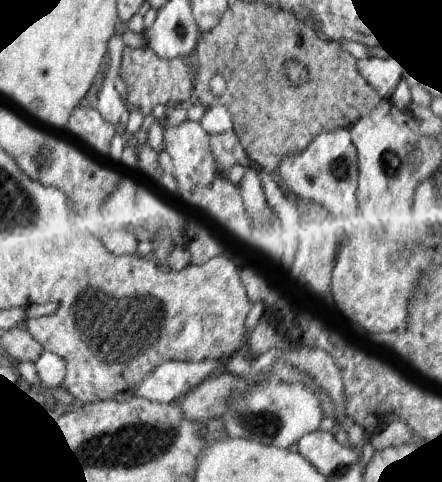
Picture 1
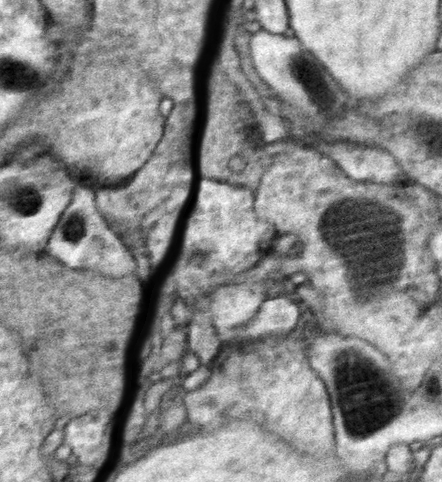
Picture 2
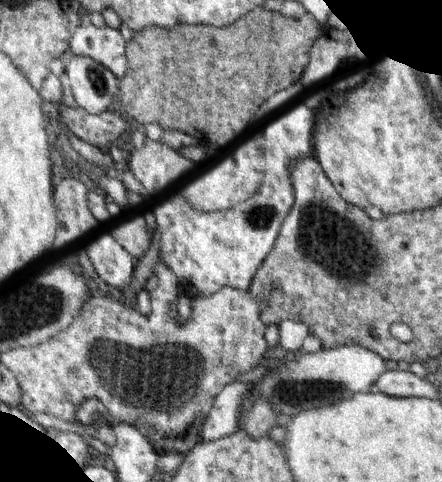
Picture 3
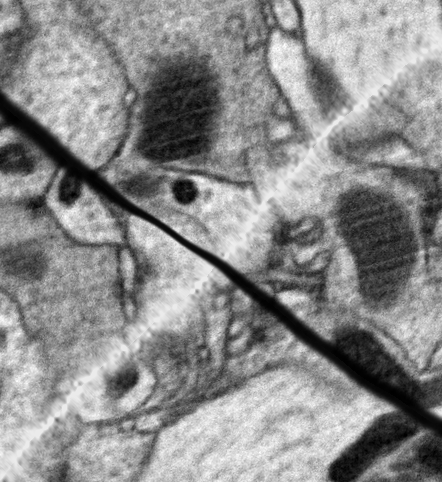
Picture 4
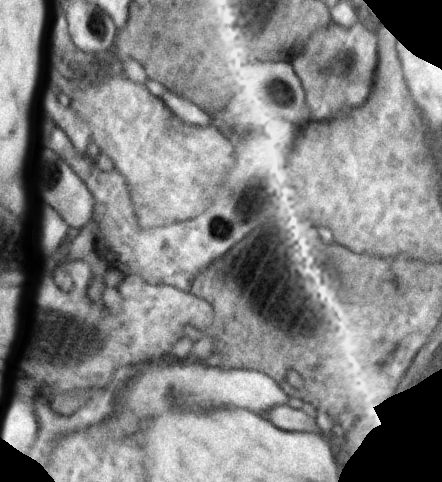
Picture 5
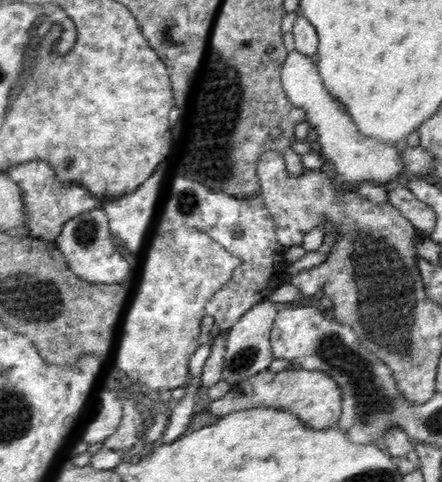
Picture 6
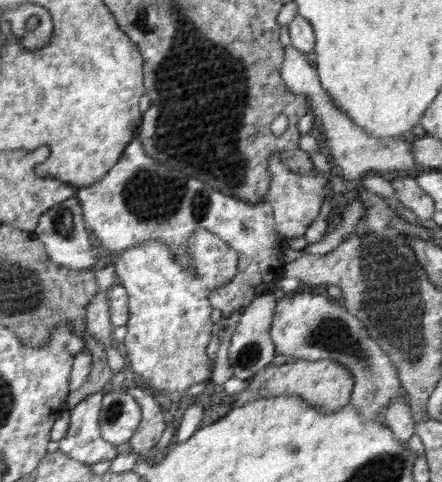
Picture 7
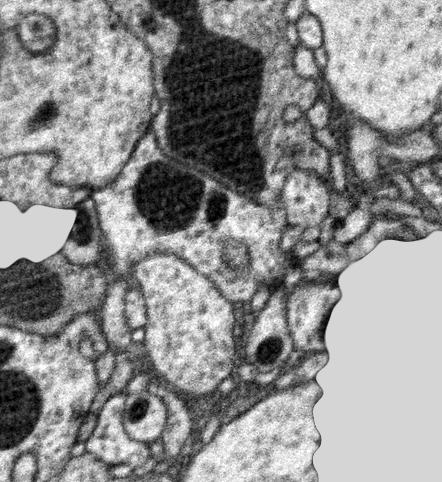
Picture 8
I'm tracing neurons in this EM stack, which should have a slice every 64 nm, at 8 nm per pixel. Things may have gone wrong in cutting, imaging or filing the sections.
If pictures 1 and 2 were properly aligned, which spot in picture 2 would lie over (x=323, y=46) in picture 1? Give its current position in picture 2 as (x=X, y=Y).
(x=13, y=330)

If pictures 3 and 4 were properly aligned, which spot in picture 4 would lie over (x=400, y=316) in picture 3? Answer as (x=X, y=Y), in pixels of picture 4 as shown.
(x=218, y=34)

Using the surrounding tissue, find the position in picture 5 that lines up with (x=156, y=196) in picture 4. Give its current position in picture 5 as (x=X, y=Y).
(x=236, y=202)

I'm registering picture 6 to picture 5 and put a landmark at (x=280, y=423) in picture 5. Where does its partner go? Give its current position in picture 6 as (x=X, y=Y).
(x=313, y=37)

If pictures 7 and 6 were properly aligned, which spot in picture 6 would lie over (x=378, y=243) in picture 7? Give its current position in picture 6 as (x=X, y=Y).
(x=375, y=254)

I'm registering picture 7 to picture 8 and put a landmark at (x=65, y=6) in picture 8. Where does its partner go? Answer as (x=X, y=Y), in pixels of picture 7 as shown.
(x=60, y=2)

